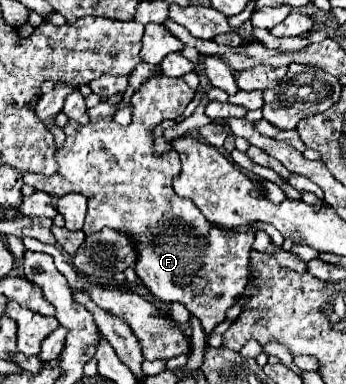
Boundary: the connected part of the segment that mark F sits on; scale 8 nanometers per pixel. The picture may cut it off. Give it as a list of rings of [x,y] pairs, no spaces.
[[[153,75],[147,79],[133,95],[129,105],[133,107],[133,121],[127,127],[121,127],[113,121],[113,109],[117,105],[111,103],[99,103],[97,107],[87,109],[89,123],[79,125],[77,121],[69,121],[63,129],[67,135],[67,141],[63,149],[55,153],[57,161],[57,173],[51,177],[39,177],[35,173],[27,173],[23,179],[27,185],[31,185],[35,191],[45,191],[53,197],[61,197],[63,193],[81,193],[89,201],[85,225],[81,231],[85,235],[97,233],[103,227],[119,229],[121,233],[131,233],[135,241],[139,241],[139,261],[135,265],[135,271],[141,279],[141,283],[159,299],[159,301],[179,301],[183,303],[193,317],[197,317],[203,325],[203,331],[209,335],[221,321],[227,317],[227,309],[237,303],[241,293],[247,285],[249,275],[249,253],[253,247],[255,235],[251,231],[231,233],[221,231],[213,227],[201,213],[195,209],[193,201],[175,197],[175,191],[171,189],[171,179],[181,171],[181,161],[177,153],[165,153],[161,157],[153,155],[153,133],[151,127],[163,123],[165,119],[179,117],[185,107],[189,105],[191,97],[195,95],[193,89],[187,87],[183,79],[171,79],[165,75]]]

